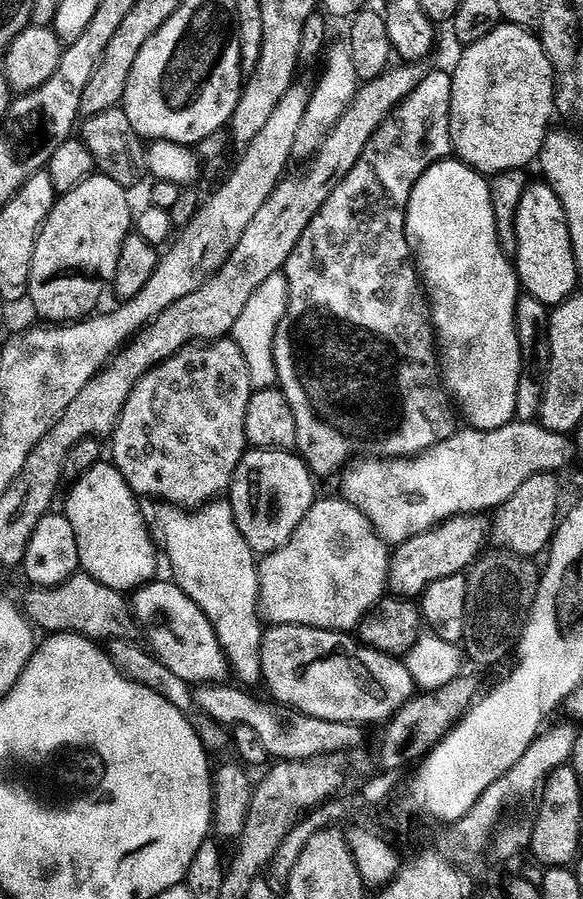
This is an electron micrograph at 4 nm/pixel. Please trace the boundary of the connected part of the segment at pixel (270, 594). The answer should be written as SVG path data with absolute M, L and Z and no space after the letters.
M343 498L317 499L290 542L259 561L261 613L267 619L269 616L273 625L305 624L308 628L330 628L333 632L348 632L355 629L385 599L389 563L389 545L353 504Z

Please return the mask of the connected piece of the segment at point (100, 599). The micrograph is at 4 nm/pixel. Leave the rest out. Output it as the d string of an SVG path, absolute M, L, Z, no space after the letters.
M77 574L56 588L32 590L28 601L23 601L22 608L29 621L37 629L45 628L45 633L74 632L93 642L105 642L104 640L124 642L128 640L127 636L138 628L133 609L129 601L127 604L124 600L127 600L125 593L116 592L110 586L102 586L102 582L87 574Z

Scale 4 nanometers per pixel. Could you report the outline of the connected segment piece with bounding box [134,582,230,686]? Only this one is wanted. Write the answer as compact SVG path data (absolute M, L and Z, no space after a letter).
M149 582L139 589L134 596L134 606L156 604L154 614L164 614L164 634L146 634L151 651L157 660L165 664L167 670L176 674L191 686L219 685L225 678L224 667L229 667L224 647L216 633L216 627L206 613L200 609L175 582L156 584Z

